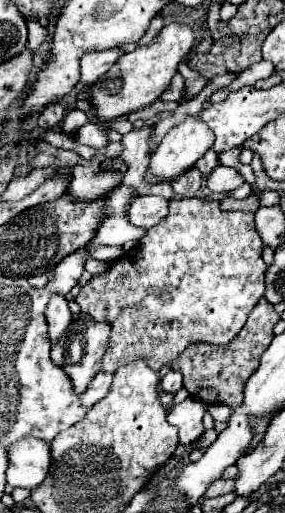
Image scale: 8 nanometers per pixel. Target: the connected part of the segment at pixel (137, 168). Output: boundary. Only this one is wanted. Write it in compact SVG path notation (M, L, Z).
M144 125L122 137L124 151L120 157L128 165L126 185L130 185L132 189L138 189L138 195L162 195L166 199L176 199L176 195L172 193L172 187L168 183L146 185L144 173L146 173L146 165L150 163L148 135L150 135L150 125Z

